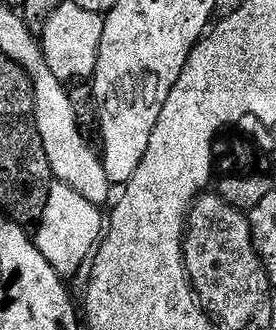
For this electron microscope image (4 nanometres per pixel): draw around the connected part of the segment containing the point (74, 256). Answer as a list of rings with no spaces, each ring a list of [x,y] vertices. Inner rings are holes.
[[[57,182],[49,191],[47,210],[43,210],[41,223],[35,228],[35,243],[37,249],[43,254],[43,258],[47,258],[49,265],[61,277],[76,277],[78,270],[98,247],[103,236],[101,212],[102,209],[98,205],[87,202],[87,198],[83,198],[83,194],[79,194],[71,186]]]

